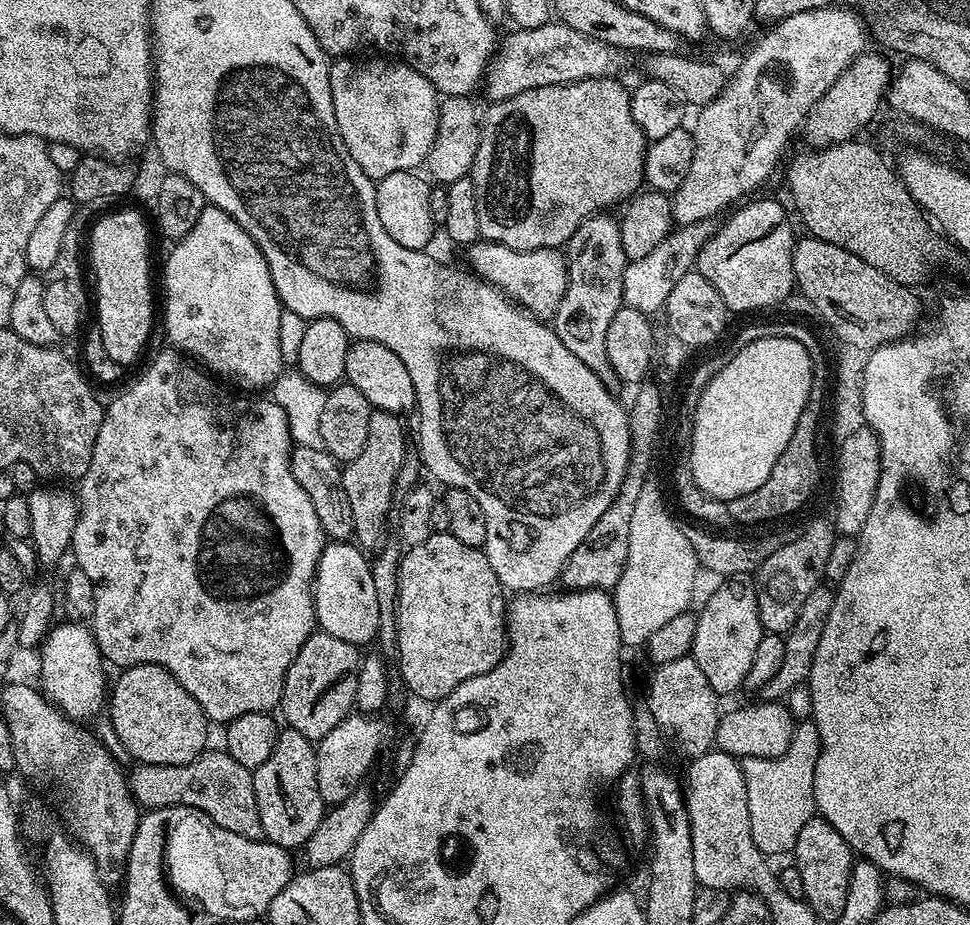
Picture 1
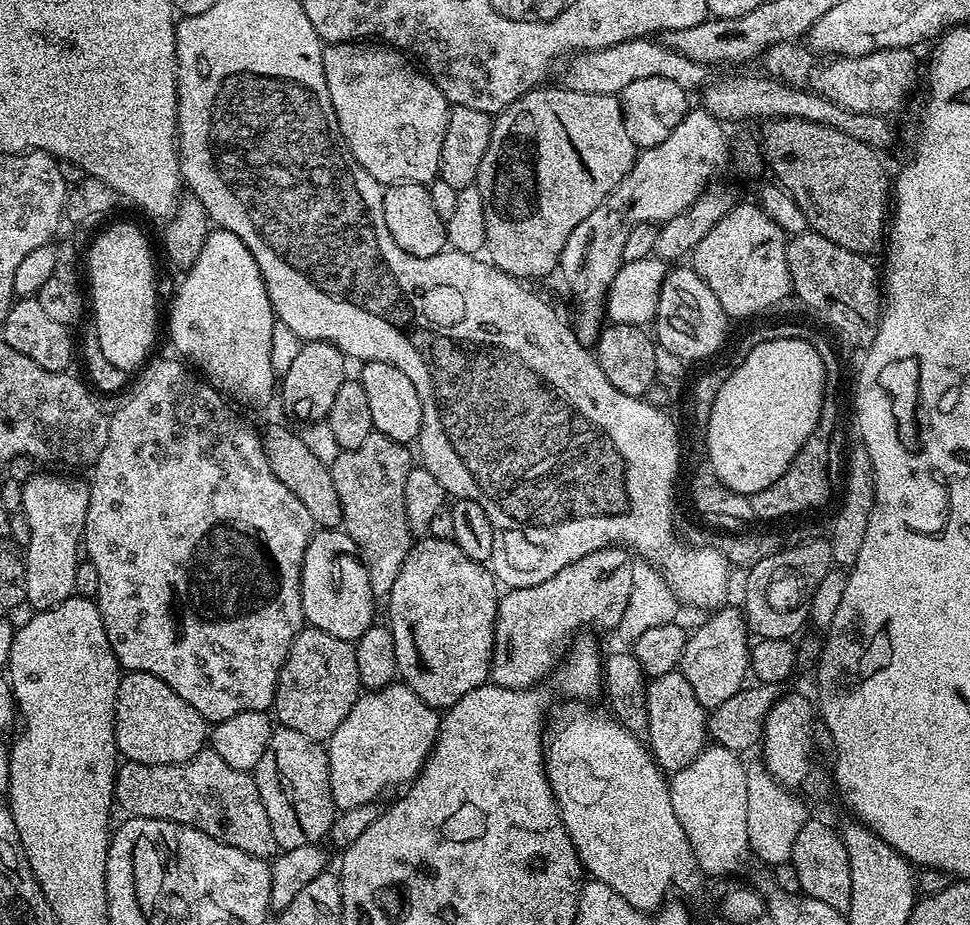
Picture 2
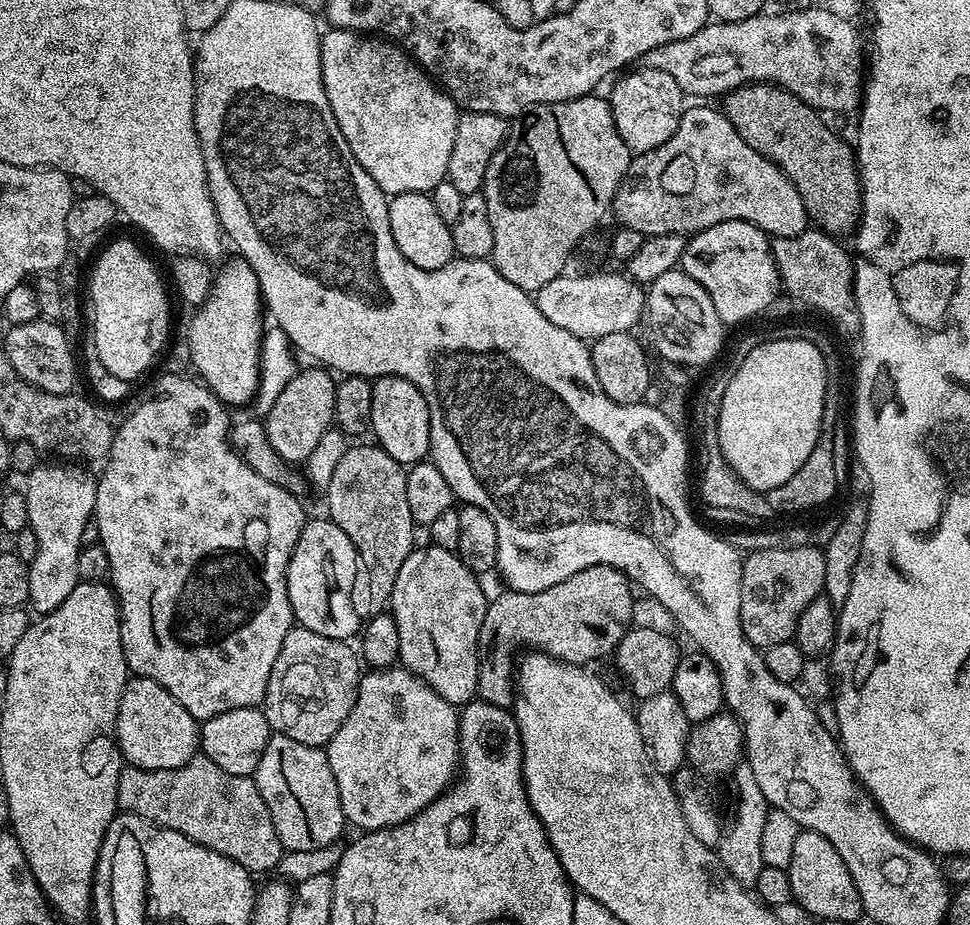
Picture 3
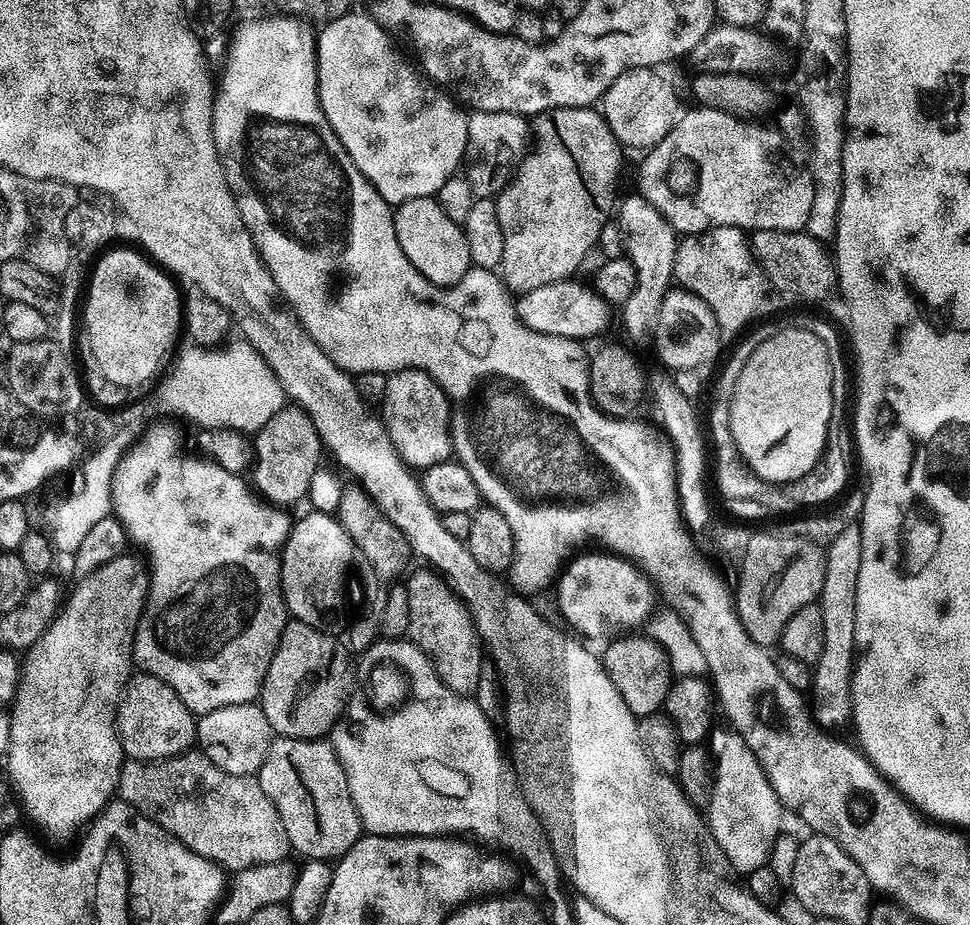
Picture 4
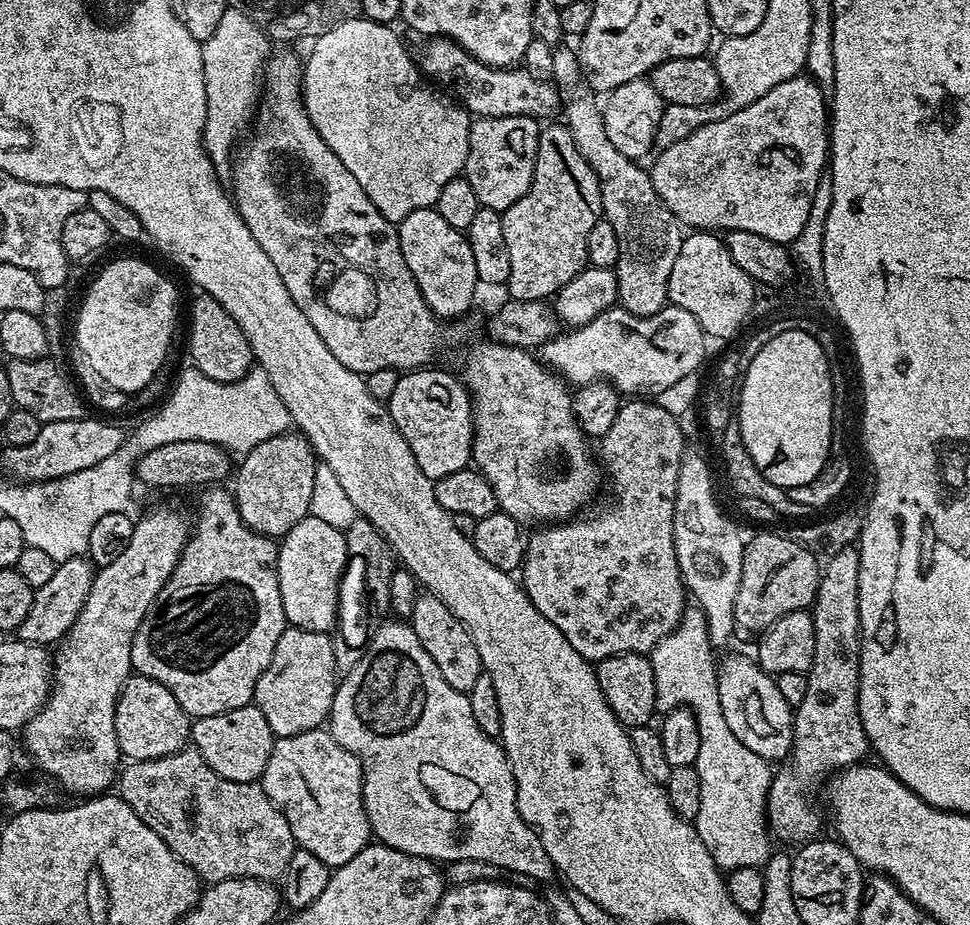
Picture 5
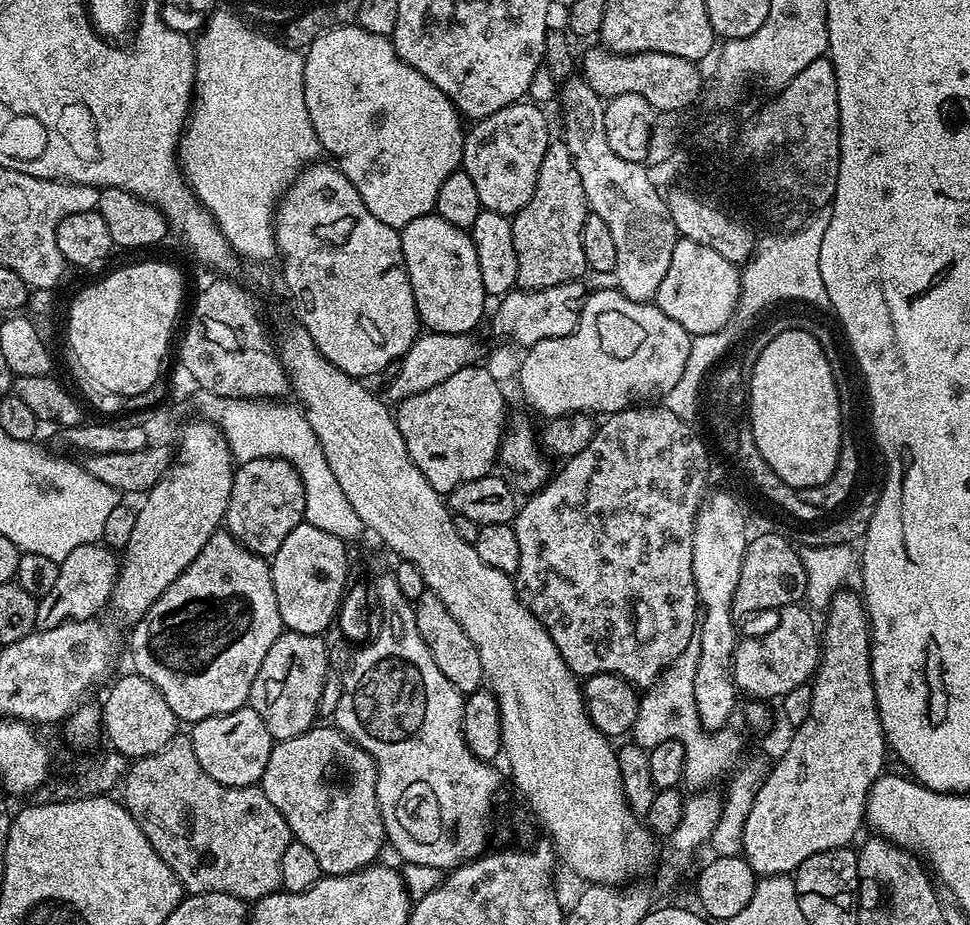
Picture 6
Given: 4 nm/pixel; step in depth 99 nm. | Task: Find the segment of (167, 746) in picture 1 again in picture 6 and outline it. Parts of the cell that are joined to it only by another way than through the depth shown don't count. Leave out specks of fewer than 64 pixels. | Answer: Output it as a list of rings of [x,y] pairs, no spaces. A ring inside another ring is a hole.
[[[135,674],[113,682],[112,689],[100,708],[100,719],[103,735],[106,740],[108,736],[109,742],[112,743],[109,745],[129,758],[154,754],[162,750],[162,746],[166,746],[170,738],[178,735],[178,721],[174,710],[166,706],[166,698],[162,698],[160,691],[150,682],[146,682],[146,678]]]

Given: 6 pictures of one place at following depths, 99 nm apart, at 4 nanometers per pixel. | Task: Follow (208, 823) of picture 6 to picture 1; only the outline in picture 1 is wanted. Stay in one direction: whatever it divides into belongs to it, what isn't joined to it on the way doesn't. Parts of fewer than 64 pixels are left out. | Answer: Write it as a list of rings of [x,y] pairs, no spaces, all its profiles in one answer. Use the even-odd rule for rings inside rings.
[[[227,750],[201,752],[197,760],[188,764],[137,763],[133,772],[127,773],[132,796],[141,809],[172,808],[181,804],[196,808],[206,814],[222,830],[242,834],[242,838],[259,840],[263,837],[262,818],[258,818],[258,798],[254,794],[253,769],[234,762]]]

